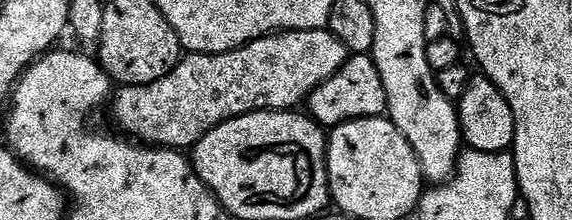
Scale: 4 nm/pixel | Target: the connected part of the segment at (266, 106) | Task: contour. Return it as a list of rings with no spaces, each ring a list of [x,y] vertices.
[[[329,28],[287,29],[281,33],[270,33],[267,37],[256,39],[252,43],[241,45],[238,49],[233,49],[227,53],[186,53],[182,62],[168,75],[164,75],[164,79],[156,79],[156,83],[148,83],[147,85],[123,85],[113,94],[112,106],[114,105],[114,121],[118,124],[117,132],[147,147],[190,151],[193,150],[196,142],[204,139],[204,135],[208,135],[208,131],[212,131],[228,119],[236,119],[240,115],[248,115],[249,113],[297,110],[298,104],[301,101],[303,104],[309,98],[310,93],[316,91],[316,87],[320,87],[320,83],[324,83],[324,79],[328,79],[332,75],[336,75],[336,71],[340,71],[340,67],[345,63],[347,56],[348,50],[344,47],[344,43],[340,43],[340,39],[336,39],[336,35],[332,35]]]

